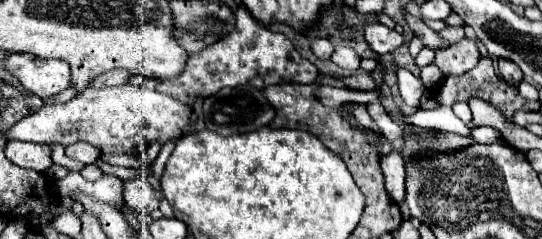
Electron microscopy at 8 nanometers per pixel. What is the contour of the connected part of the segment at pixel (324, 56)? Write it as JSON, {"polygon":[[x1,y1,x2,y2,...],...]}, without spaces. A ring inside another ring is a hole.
{"polygon":[[314,38,312,40,312,52,320,58,320,60,328,60,334,52,334,46,326,40,326,38]]}

